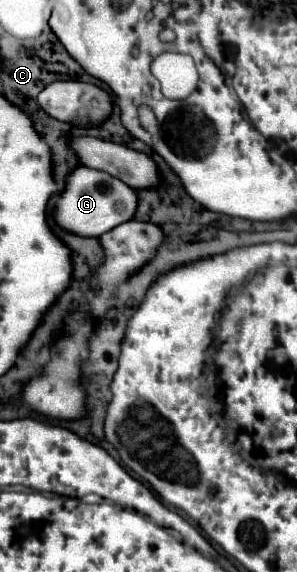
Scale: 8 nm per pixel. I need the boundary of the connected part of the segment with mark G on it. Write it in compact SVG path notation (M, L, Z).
M78 165L66 177L66 189L54 205L54 221L58 227L80 237L100 237L116 225L130 221L136 213L136 191L116 177L108 177L94 169Z

